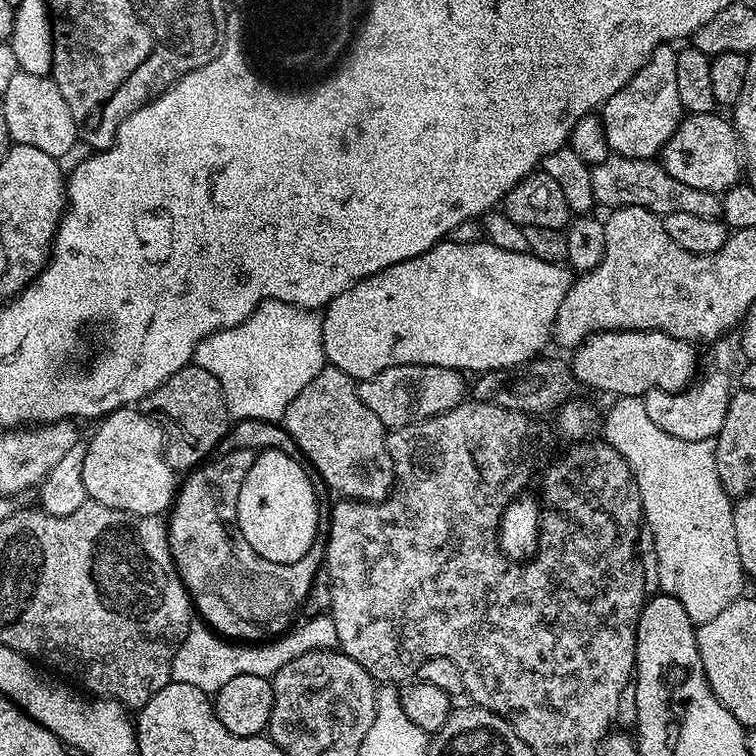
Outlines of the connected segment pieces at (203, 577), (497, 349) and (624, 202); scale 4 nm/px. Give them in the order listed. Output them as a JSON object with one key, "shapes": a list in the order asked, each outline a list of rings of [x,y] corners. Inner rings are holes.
{"shapes":[[[[202,470],[189,471],[177,489],[170,510],[168,544],[171,546],[172,560],[180,581],[193,595],[202,593],[210,580],[214,580],[226,566],[224,564],[230,556],[230,544],[224,527],[226,526],[219,513],[217,498],[207,476]]],[[[448,238],[406,262],[392,264],[378,274],[356,281],[352,287],[342,294],[338,294],[338,298],[331,300],[322,312],[324,318],[324,354],[331,367],[340,368],[347,376],[352,377],[357,382],[370,378],[390,366],[402,366],[403,364],[446,366],[447,368],[458,368],[465,374],[493,372],[499,368],[511,370],[537,359],[543,353],[540,351],[547,346],[548,340],[550,344],[552,324],[556,320],[558,306],[562,306],[562,298],[566,298],[566,294],[573,283],[573,273],[564,264],[542,262],[542,258],[532,255],[529,251],[511,252],[487,242],[455,244]]],[[[609,154],[604,162],[595,165],[592,168],[592,186],[594,188],[594,198],[596,204],[602,206],[605,204],[605,209],[611,210],[613,208],[625,208],[626,206],[642,206],[646,210],[656,213],[657,216],[663,218],[670,214],[698,214],[698,218],[717,218],[720,215],[720,196],[710,190],[698,190],[694,186],[686,186],[686,182],[678,182],[678,178],[670,178],[670,174],[666,174],[664,165],[657,162],[655,159],[650,160],[635,160],[634,158],[626,158],[625,156],[617,156]]]]}

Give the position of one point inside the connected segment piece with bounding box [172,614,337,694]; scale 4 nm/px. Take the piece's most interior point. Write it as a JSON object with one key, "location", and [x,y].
{"location":[204,660]}

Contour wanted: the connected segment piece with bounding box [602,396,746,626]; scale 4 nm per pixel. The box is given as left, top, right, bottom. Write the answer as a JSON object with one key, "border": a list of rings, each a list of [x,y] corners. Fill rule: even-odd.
{"border":[[[617,396],[608,413],[602,416],[602,436],[614,450],[626,458],[640,495],[643,523],[653,535],[657,546],[660,592],[678,598],[693,624],[699,626],[722,614],[726,606],[741,599],[746,573],[738,554],[738,538],[734,538],[733,497],[722,486],[716,465],[716,441],[713,438],[687,440],[674,438],[666,430],[658,430],[646,414],[639,396]]]}

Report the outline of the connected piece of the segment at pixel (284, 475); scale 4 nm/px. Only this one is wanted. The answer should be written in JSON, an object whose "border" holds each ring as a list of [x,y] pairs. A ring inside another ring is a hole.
{"border":[[[268,448],[255,453],[255,460],[245,474],[238,494],[234,524],[244,535],[243,543],[255,550],[260,558],[276,563],[296,562],[314,543],[319,516],[308,471],[299,459],[288,457],[278,449]]]}

